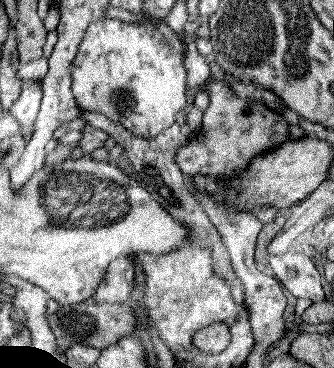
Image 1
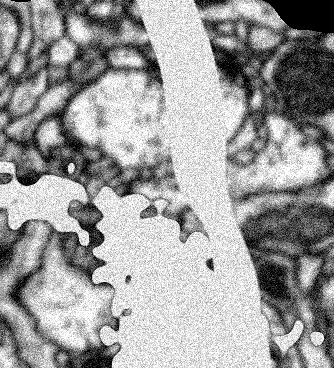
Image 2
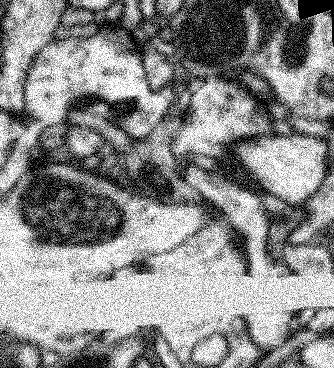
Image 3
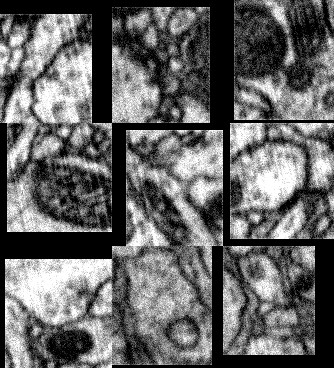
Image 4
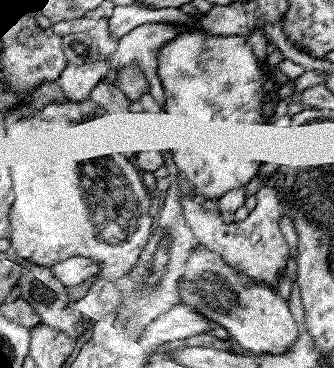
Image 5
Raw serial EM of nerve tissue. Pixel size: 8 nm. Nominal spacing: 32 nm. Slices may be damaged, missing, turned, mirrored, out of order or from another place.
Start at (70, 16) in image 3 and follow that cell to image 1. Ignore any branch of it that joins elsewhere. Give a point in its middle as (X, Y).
(124, 1)

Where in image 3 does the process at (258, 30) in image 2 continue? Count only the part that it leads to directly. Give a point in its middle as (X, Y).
(173, 0)

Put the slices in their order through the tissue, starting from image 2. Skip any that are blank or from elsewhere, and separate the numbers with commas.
2, 5, 4, 1, 3

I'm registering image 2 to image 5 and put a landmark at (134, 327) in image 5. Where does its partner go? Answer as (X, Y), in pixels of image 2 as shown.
(288, 290)

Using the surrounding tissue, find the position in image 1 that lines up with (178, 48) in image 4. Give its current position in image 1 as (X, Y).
(205, 29)

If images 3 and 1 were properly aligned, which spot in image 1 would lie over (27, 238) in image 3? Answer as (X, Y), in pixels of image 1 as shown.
(41, 228)

